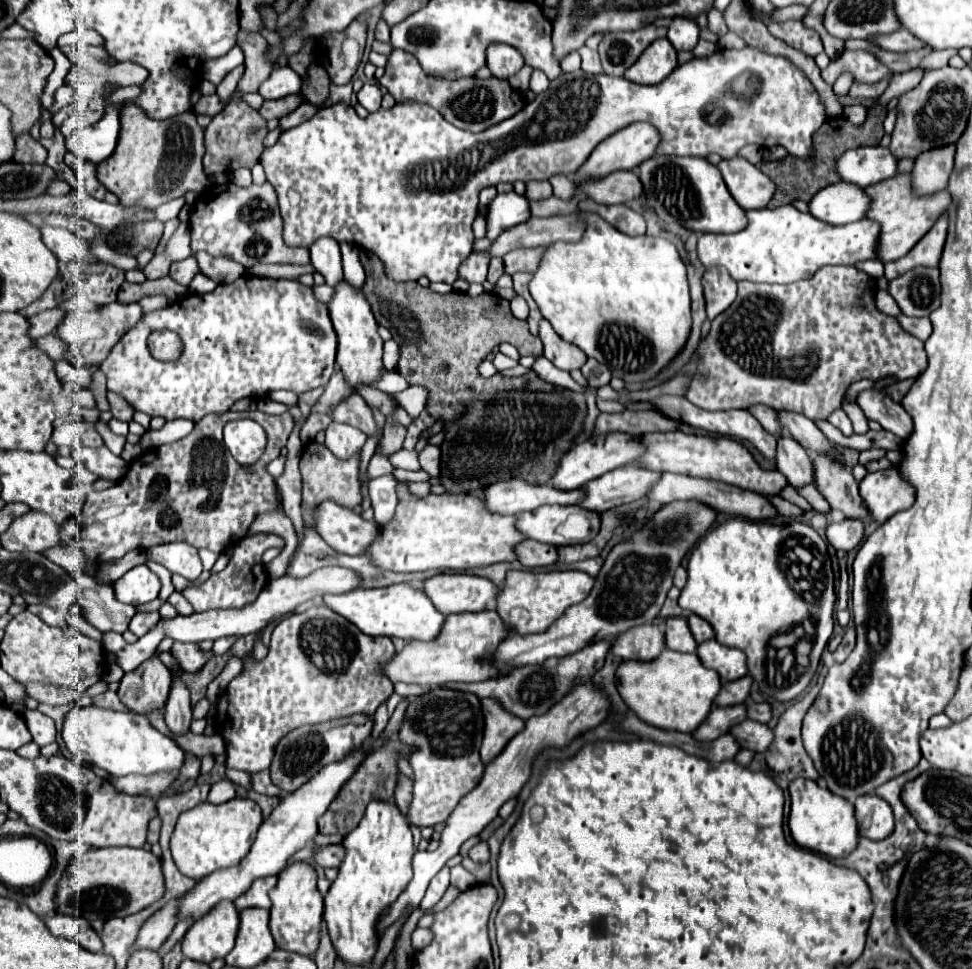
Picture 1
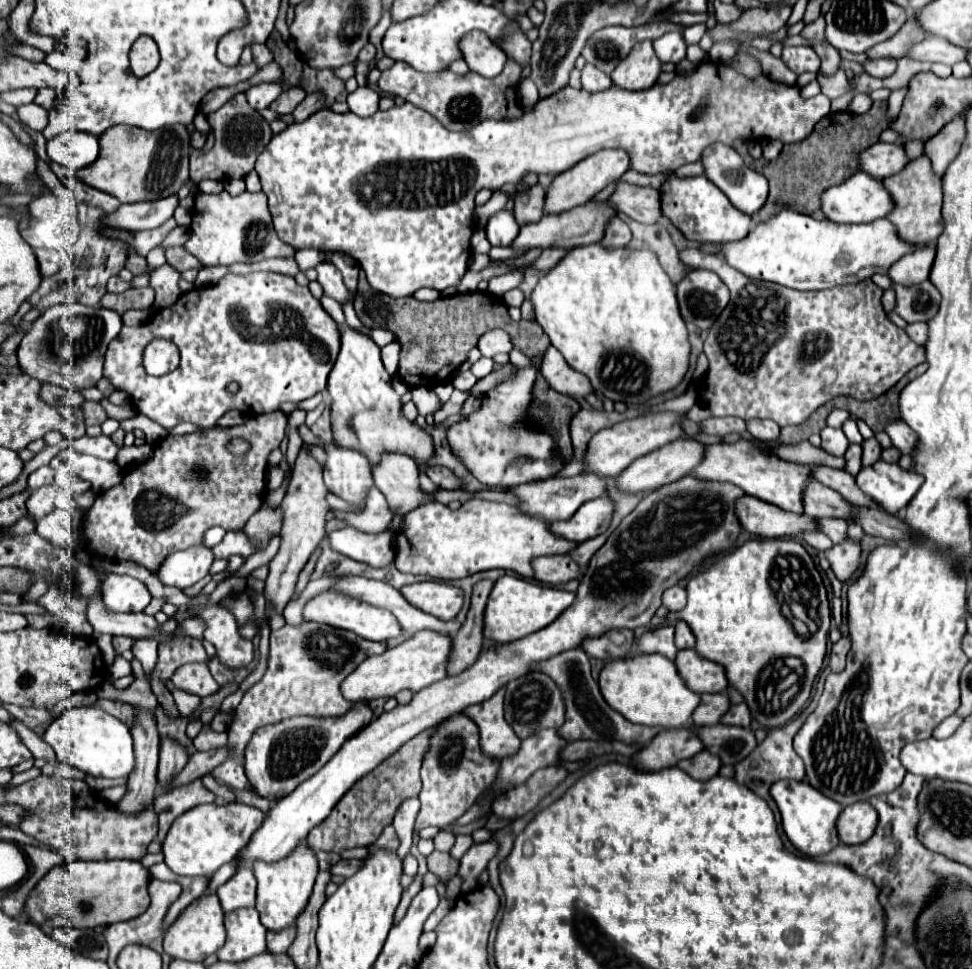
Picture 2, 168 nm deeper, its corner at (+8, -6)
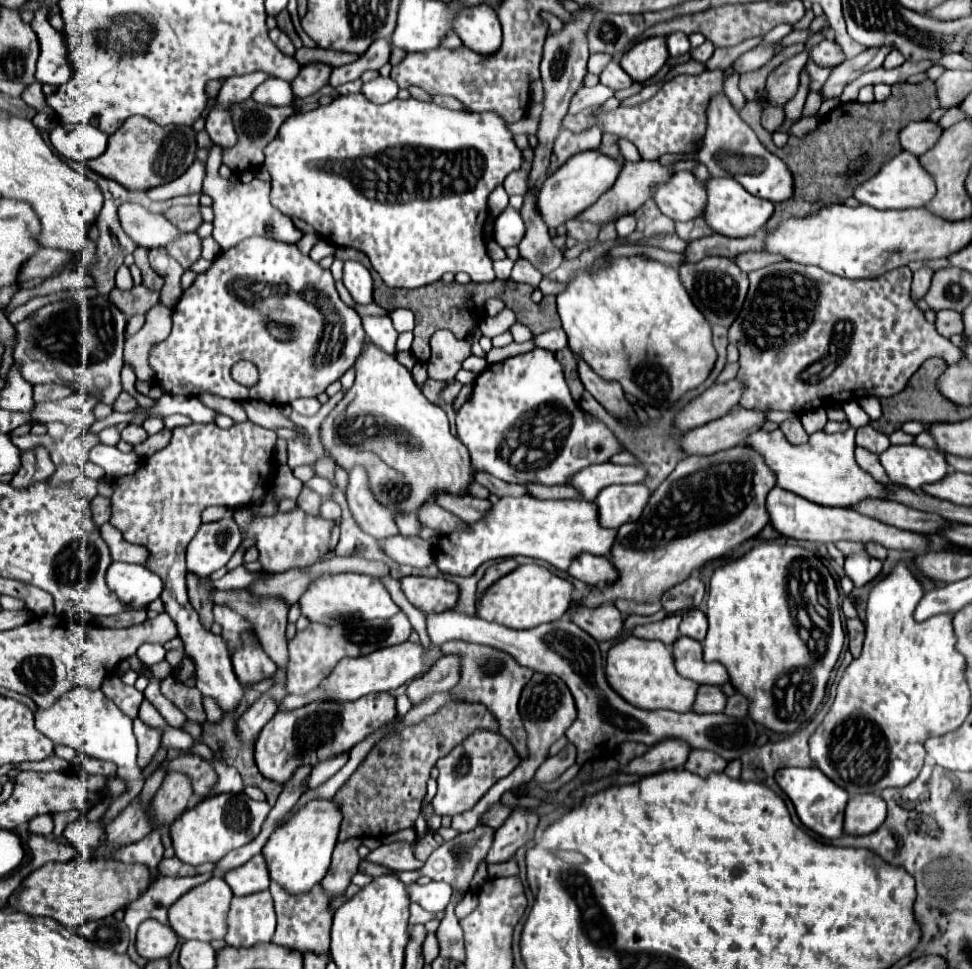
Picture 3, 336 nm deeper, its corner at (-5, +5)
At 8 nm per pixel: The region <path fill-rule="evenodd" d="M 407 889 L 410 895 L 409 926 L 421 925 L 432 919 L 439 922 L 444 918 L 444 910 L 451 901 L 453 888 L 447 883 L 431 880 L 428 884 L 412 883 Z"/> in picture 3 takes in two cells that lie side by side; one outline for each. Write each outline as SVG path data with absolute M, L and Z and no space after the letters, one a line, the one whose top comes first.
M431 880L428 884L412 883L408 885L410 900L416 902L422 909L431 914L446 910L451 901L453 888L447 883Z
M411 901L410 907L408 907L408 913L410 913L409 926L414 926L415 924L421 925L427 923L432 919L438 919L439 922L444 918L444 911L440 913L431 914L429 911L423 910L419 904Z

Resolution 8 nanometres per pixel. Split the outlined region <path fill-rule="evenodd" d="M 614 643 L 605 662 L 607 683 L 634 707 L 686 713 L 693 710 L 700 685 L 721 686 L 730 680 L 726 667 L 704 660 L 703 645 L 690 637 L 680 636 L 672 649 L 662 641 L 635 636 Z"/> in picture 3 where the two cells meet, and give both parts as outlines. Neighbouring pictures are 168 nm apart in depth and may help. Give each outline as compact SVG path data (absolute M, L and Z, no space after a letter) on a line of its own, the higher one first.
M635 636L614 643L607 653L605 672L607 683L620 697L634 707L650 711L670 710L686 713L693 710L700 684L678 673L671 648L662 644L662 641Z
M680 636L675 641L672 650L676 669L682 677L700 685L721 686L729 682L730 676L722 663L704 660L701 642Z

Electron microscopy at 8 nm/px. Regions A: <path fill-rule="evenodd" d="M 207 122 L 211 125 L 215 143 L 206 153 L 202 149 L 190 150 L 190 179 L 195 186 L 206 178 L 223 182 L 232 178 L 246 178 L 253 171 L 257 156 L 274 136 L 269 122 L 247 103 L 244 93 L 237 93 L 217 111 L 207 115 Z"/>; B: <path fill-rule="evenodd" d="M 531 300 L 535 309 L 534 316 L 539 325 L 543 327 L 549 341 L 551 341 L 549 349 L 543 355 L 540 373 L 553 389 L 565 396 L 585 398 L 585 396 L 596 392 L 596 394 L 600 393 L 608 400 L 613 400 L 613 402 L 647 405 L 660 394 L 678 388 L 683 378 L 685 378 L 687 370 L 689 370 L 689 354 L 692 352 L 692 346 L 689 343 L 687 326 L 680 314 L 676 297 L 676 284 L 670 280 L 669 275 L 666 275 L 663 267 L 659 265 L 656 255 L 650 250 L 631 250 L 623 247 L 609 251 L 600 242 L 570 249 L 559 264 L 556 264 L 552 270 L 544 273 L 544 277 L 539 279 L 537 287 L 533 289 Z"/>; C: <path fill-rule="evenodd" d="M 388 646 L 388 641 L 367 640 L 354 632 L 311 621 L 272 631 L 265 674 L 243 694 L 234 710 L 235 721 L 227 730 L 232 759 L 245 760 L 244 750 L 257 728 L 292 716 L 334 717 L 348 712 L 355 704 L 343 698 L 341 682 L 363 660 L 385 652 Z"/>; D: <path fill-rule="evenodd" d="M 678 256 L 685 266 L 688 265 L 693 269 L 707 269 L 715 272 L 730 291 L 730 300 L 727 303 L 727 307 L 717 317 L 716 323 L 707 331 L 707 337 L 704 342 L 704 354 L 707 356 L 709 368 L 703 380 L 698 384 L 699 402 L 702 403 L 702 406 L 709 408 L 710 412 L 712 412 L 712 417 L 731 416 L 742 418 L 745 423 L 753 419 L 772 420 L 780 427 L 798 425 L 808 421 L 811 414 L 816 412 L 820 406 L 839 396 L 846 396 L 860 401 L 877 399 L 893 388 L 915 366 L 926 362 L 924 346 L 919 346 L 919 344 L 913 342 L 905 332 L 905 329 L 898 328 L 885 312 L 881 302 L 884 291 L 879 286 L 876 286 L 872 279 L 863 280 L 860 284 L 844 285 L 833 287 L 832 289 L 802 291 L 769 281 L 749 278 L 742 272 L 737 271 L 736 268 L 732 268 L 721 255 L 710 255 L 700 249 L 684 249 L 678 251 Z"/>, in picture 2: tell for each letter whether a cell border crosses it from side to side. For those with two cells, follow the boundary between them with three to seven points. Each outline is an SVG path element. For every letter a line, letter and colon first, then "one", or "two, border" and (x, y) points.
A: one
B: two, border (551, 345), (572, 367), (590, 381), (595, 391)
C: one
D: one

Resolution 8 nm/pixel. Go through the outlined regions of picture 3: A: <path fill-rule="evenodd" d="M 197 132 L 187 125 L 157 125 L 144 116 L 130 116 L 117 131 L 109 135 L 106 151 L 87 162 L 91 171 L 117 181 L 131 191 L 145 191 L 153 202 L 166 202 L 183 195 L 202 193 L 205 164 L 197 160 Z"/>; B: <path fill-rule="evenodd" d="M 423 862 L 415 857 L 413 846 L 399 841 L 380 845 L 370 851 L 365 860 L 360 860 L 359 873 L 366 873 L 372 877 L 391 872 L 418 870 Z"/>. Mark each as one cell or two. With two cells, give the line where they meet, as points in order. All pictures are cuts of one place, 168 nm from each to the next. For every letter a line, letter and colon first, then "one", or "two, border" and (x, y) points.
A: two, border (196, 159), (180, 176), (144, 190)
B: two, border (365, 860), (380, 864), (391, 871)

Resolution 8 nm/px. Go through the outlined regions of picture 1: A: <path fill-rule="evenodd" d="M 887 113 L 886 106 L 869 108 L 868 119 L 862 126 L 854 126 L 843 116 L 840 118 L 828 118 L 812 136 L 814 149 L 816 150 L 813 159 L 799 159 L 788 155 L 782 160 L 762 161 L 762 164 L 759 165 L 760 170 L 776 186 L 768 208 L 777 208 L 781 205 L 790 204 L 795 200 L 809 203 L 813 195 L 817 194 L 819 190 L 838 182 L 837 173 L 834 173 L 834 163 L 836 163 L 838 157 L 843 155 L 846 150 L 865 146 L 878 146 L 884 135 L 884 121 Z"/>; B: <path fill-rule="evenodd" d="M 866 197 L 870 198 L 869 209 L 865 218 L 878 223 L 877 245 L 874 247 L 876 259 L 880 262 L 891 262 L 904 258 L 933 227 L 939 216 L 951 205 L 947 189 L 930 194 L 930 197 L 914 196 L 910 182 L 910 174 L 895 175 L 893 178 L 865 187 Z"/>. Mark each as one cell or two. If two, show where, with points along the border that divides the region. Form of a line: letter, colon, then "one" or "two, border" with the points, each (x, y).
A: one
B: one

